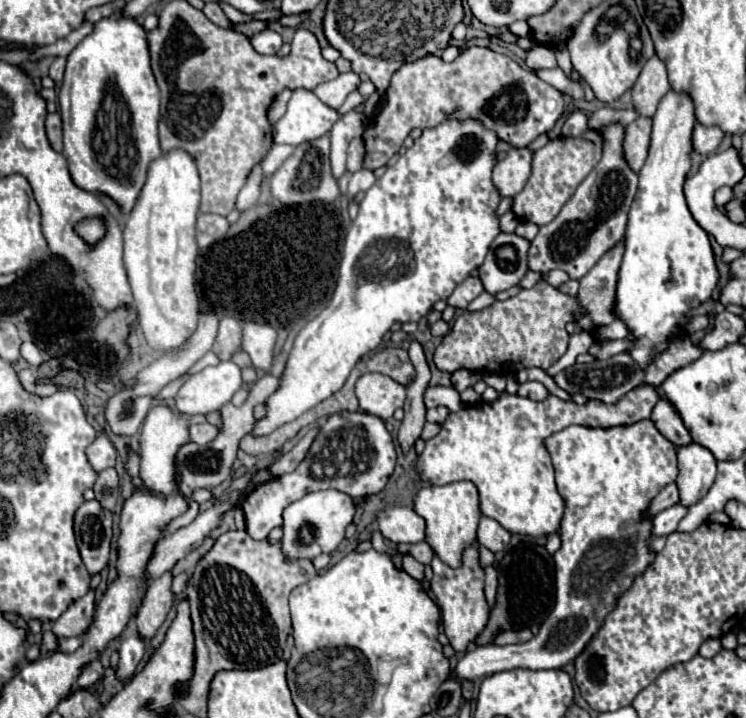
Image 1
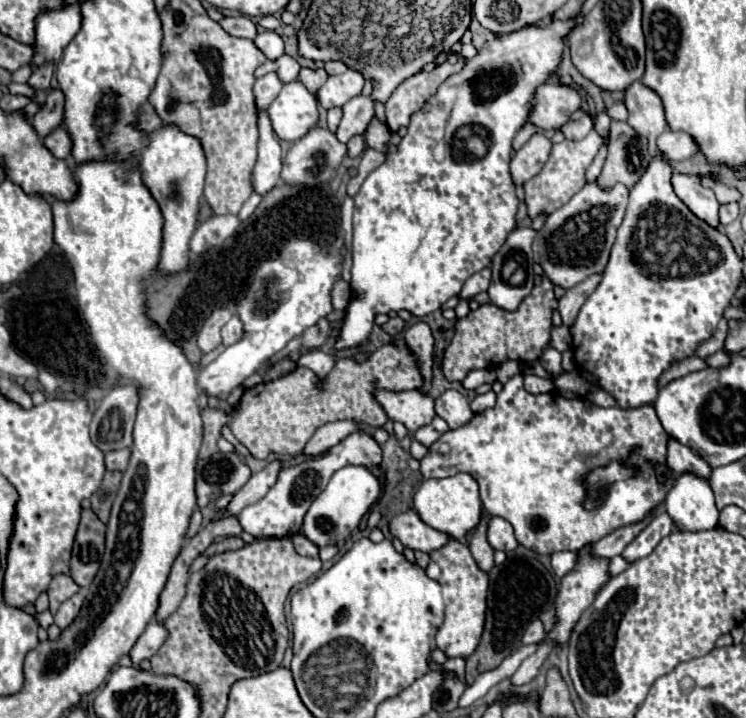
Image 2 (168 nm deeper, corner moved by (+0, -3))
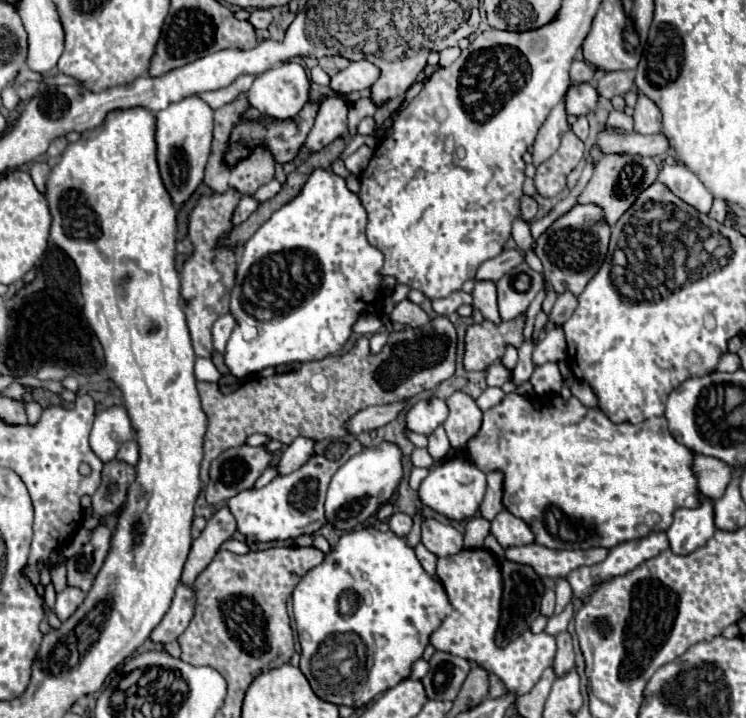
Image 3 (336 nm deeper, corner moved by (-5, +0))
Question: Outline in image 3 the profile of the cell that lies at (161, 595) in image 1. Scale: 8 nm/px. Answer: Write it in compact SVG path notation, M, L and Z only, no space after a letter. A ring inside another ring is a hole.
M224 506L208 520L202 534L192 542L192 548L190 548L190 554L184 564L184 572L182 572L182 582L194 584L196 576L212 562L214 554L220 550L220 546L228 538L232 538L234 532L236 532L236 520L230 508Z

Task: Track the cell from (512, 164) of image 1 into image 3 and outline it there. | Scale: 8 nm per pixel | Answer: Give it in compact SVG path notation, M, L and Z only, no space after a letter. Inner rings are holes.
M562 98L548 114L548 118L542 124L538 138L532 146L534 166L542 164L542 160L548 160L558 150L560 140L568 130L570 130L570 124L568 124L568 114L566 114L566 106L564 106L564 98Z

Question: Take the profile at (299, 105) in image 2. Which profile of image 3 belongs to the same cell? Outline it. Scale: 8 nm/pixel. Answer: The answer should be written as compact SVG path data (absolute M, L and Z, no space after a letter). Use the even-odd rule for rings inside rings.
M282 62L274 68L262 72L260 76L256 76L256 80L254 80L252 88L246 92L246 96L248 96L250 106L254 106L256 110L260 110L266 116L274 116L274 118L282 120L282 118L290 118L302 110L302 106L310 98L310 82L308 82L306 70L300 64Z

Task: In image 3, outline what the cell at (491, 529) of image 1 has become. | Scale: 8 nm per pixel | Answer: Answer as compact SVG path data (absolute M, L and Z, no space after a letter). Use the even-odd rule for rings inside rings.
M502 510L492 520L490 534L498 540L498 544L502 548L524 546L524 544L532 544L534 542L534 534L532 534L530 526L522 518L516 518L514 514L510 514L508 510Z

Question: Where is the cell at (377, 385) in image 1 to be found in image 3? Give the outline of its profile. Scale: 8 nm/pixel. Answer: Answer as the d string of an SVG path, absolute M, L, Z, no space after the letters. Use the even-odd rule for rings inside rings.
M432 398L432 400L420 400L418 404L414 404L408 414L406 414L406 426L408 430L416 432L416 434L432 434L438 426L444 424L444 420L448 418L448 406L444 400L440 398Z

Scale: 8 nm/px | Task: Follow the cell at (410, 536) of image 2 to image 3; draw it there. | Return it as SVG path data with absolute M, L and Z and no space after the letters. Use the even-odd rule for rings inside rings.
M426 518L422 524L422 544L436 556L452 556L464 548L462 534L454 526L432 518Z

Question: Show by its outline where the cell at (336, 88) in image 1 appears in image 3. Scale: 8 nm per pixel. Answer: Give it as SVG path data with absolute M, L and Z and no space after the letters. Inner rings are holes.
M358 60L358 62L350 62L348 68L332 76L330 88L334 88L334 92L344 92L344 94L366 90L378 80L378 76L380 76L378 66L374 66L368 60Z

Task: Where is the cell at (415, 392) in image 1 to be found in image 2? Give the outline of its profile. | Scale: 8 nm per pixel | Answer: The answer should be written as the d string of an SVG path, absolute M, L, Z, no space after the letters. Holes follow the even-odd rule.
M413 323L405 329L403 333L405 337L405 343L409 347L409 351L417 357L417 363L419 363L419 371L423 375L423 387L421 387L421 393L429 393L431 389L431 377L433 377L433 371L431 371L431 357L433 357L433 335L431 335L431 329L427 323Z

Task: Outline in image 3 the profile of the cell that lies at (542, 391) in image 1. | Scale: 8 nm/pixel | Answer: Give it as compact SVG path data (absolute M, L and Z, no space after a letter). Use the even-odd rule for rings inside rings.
M546 362L544 366L536 368L530 382L540 396L558 396L556 392L562 388L562 374L558 370L558 364Z

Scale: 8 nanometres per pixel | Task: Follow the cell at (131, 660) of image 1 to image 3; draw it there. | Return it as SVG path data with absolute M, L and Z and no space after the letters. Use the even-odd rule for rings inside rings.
M180 582L176 588L170 610L164 614L160 624L152 630L150 638L154 642L162 642L162 644L176 640L188 628L188 624L194 616L194 604L196 604L194 588Z

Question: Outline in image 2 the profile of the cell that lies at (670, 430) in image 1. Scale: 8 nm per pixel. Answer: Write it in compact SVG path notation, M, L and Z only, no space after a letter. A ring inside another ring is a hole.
M669 437L667 441L667 465L673 471L673 475L695 473L701 477L709 477L711 473L711 467L699 455L695 455L689 447L685 447L673 437Z

